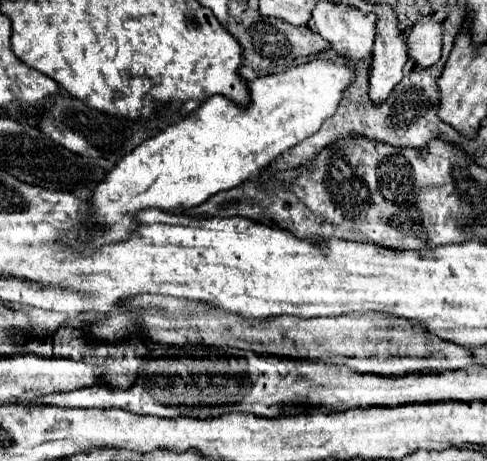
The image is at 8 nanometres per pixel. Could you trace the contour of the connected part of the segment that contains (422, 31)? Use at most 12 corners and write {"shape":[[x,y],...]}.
{"shape":[[422,17],[406,35],[408,59],[430,67],[440,59],[442,25]]}

